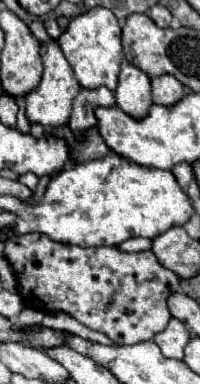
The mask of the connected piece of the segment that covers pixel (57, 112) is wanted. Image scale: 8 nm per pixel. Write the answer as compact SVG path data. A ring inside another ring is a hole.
M57 42L41 44L41 60L43 60L43 66L45 66L43 78L41 78L41 84L31 94L27 94L27 98L25 98L25 114L27 114L27 120L31 124L59 128L59 126L65 126L69 122L69 116L71 116L71 110L73 110L71 102L73 102L75 94L79 94L81 86L77 84L73 68L69 66L69 62L63 56Z

